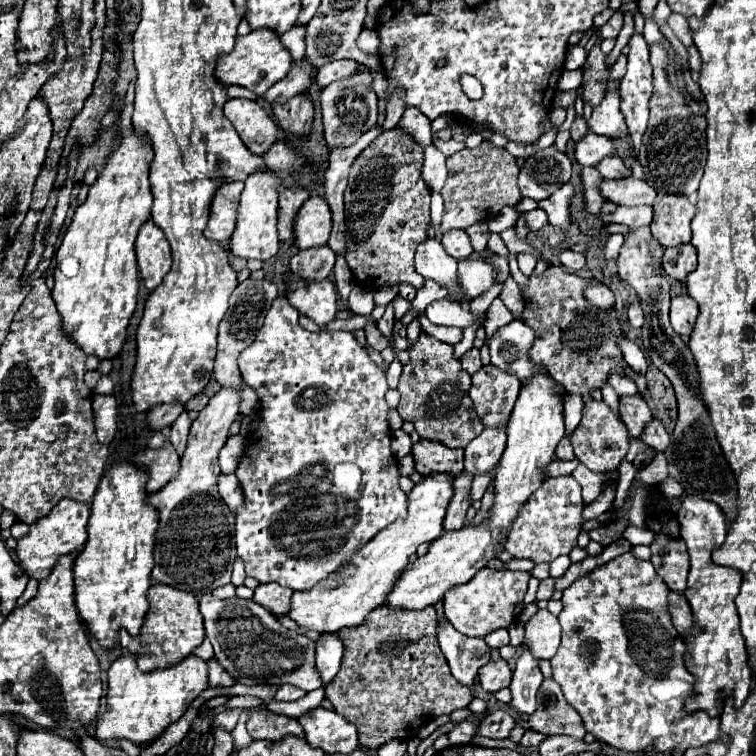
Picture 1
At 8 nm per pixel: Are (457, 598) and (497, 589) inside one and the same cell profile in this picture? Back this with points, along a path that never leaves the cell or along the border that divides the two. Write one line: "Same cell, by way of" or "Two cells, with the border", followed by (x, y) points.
Same cell, by way of (470, 595), (483, 594)

